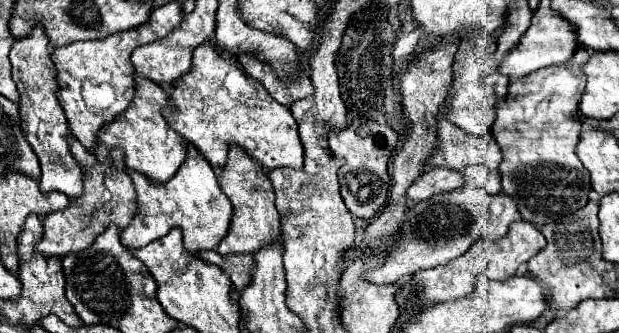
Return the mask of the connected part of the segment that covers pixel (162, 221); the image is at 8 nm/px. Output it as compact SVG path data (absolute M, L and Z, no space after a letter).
M188 143L186 161L178 169L178 173L168 181L166 185L150 185L146 177L140 173L134 173L128 169L128 175L132 177L134 189L138 193L138 211L132 219L132 223L122 233L122 245L126 249L142 249L142 245L148 245L160 237L164 237L174 225L182 229L184 235L184 247L188 253L198 255L206 249L216 249L220 241L228 235L230 221L232 221L232 203L220 189L218 177L212 169L212 165L198 153L194 145Z

